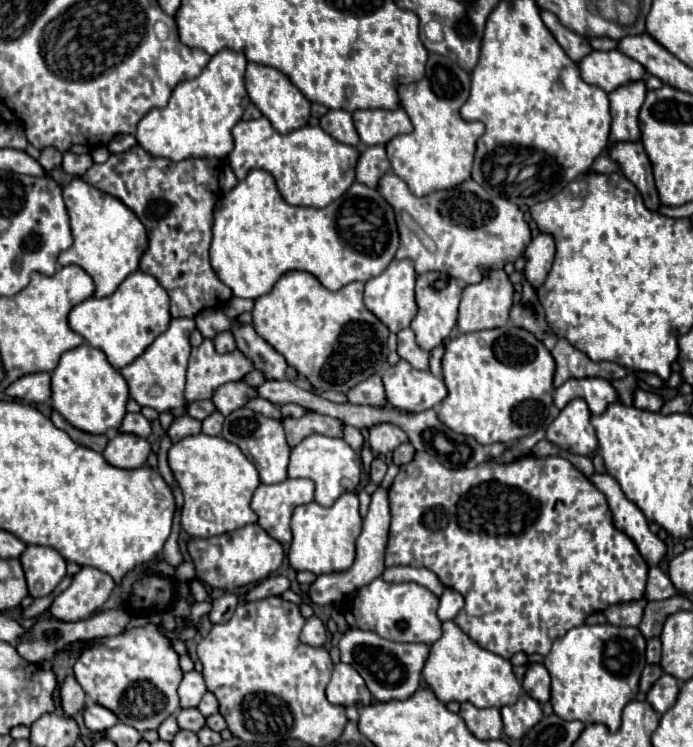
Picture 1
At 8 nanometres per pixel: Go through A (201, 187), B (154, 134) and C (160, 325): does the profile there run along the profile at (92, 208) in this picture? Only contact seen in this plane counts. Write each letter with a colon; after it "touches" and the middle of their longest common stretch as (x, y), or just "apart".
A: touches (128, 208)
B: apart
C: touches (118, 286)

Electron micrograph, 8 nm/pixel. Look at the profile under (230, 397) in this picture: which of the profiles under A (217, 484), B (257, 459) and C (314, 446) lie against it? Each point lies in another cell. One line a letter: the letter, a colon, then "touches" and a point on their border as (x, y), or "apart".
A: apart
B: touches (235, 410)
C: apart

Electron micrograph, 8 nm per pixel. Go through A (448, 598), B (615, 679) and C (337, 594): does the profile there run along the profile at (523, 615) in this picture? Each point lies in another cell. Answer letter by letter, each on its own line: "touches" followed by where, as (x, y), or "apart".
A: touches (462, 596)
B: touches (562, 635)
C: touches (389, 527)

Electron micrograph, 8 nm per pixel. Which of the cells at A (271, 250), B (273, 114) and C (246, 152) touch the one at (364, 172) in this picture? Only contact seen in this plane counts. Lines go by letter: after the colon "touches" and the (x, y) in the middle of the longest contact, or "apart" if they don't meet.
A: touches (366, 185)
B: apart
C: touches (355, 164)

